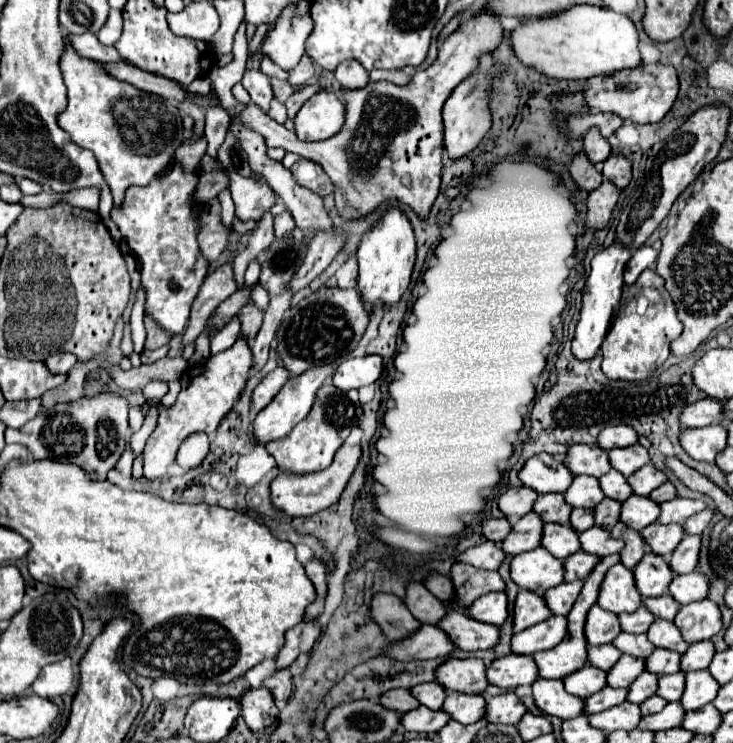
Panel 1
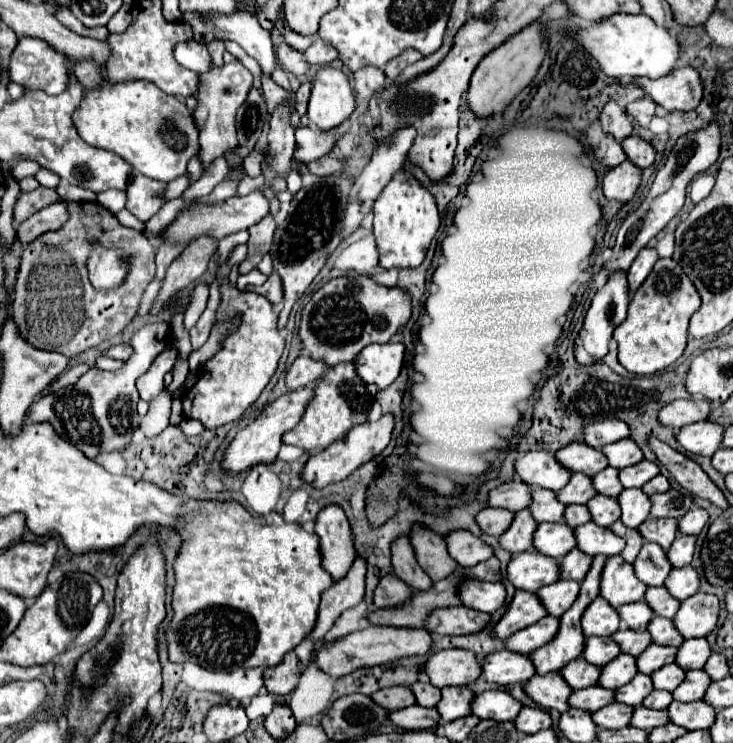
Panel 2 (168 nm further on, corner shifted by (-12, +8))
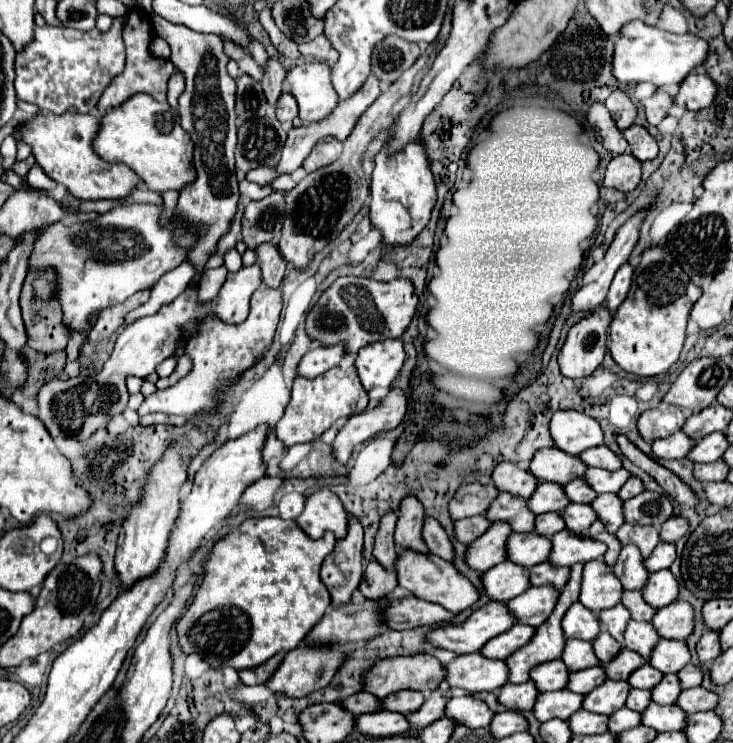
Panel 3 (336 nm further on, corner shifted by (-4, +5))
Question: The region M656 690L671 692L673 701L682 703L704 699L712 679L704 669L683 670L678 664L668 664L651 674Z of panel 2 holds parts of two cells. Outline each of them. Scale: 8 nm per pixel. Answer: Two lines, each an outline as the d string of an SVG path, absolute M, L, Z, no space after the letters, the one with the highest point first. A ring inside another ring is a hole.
M668 664L651 674L653 686L656 690L674 692L686 678L686 671L678 664Z
M704 669L687 670L684 682L671 692L673 701L690 703L704 699L712 682Z

